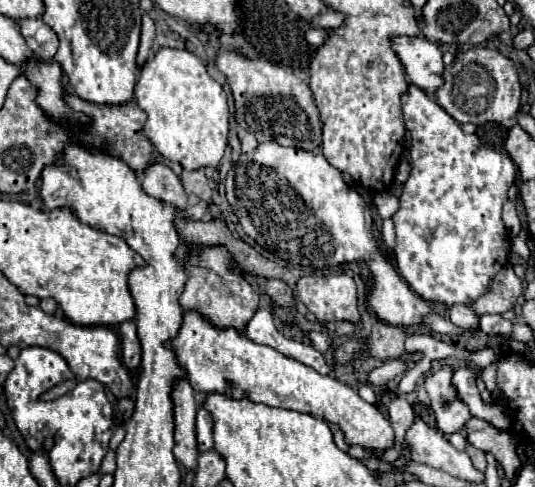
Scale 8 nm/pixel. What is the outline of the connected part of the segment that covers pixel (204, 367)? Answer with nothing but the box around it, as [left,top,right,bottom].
[168,312,394,458]

